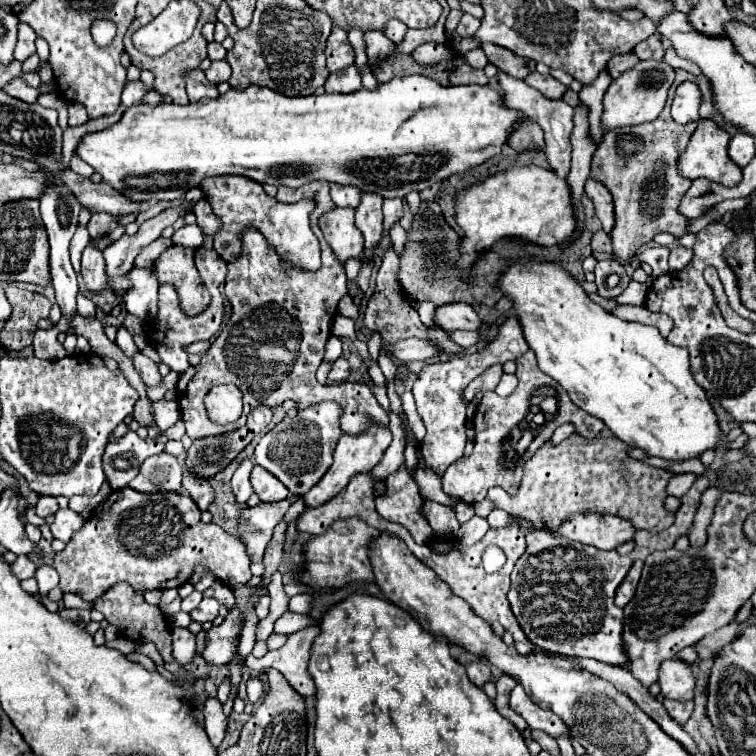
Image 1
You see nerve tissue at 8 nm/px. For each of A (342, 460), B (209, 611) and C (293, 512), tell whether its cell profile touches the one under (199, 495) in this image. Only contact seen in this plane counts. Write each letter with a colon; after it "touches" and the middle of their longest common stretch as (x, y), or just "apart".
A: apart
B: apart
C: apart

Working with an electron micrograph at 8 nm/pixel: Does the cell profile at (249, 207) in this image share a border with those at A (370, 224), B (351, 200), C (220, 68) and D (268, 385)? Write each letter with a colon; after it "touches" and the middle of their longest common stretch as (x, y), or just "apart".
A: apart
B: apart
C: apart
D: touches (311, 229)

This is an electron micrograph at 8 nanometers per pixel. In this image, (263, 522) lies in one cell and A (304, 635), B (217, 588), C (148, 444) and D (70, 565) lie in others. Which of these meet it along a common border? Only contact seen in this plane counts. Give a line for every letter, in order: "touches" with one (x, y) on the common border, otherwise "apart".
A: apart
B: apart
C: apart
D: touches (246, 549)

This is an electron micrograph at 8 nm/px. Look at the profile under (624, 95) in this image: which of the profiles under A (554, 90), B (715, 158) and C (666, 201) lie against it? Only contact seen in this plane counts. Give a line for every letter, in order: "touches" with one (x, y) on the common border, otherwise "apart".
A: apart
B: apart
C: touches (648, 121)

